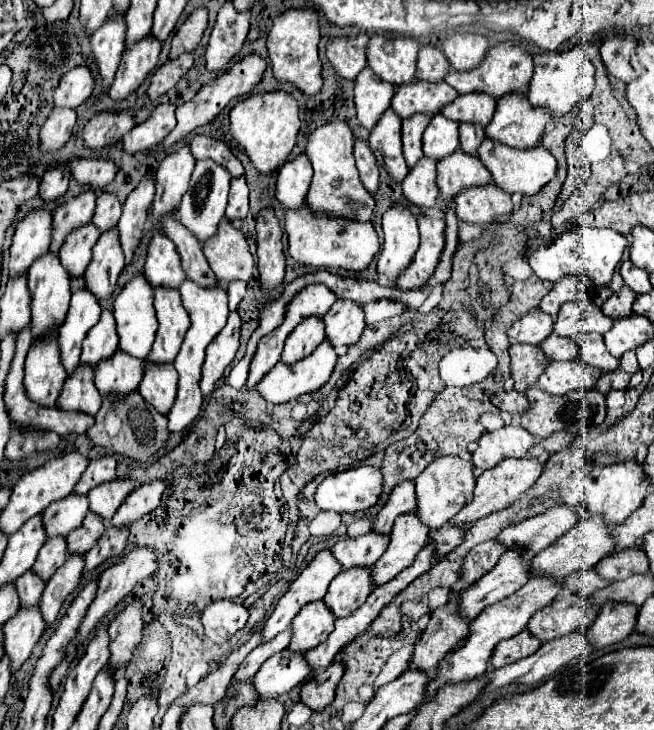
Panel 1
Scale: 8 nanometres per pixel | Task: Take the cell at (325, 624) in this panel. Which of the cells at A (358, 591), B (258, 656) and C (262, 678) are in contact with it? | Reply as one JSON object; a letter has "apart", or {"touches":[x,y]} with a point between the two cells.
{"A":{"touches":[329,607]},"B":{"touches":[290,637]},"C":{"touches":[294,652]}}

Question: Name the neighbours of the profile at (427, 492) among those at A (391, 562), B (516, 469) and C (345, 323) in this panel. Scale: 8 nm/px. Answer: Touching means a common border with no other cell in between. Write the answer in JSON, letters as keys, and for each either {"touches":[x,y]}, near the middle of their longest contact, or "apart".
{"A":{"touches":[421,520]},"B":{"touches":[466,503]},"C":"apart"}

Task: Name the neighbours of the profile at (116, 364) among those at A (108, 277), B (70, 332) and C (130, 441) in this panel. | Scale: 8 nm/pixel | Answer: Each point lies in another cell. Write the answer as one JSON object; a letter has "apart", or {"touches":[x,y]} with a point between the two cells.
{"A":"apart","B":"apart","C":{"touches":[120,396]}}

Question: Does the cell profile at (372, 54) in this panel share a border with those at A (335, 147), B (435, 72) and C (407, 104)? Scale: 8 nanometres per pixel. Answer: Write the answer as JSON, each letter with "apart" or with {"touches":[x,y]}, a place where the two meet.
{"A":"apart","B":{"touches":[415,62]},"C":{"touches":[405,83]}}

